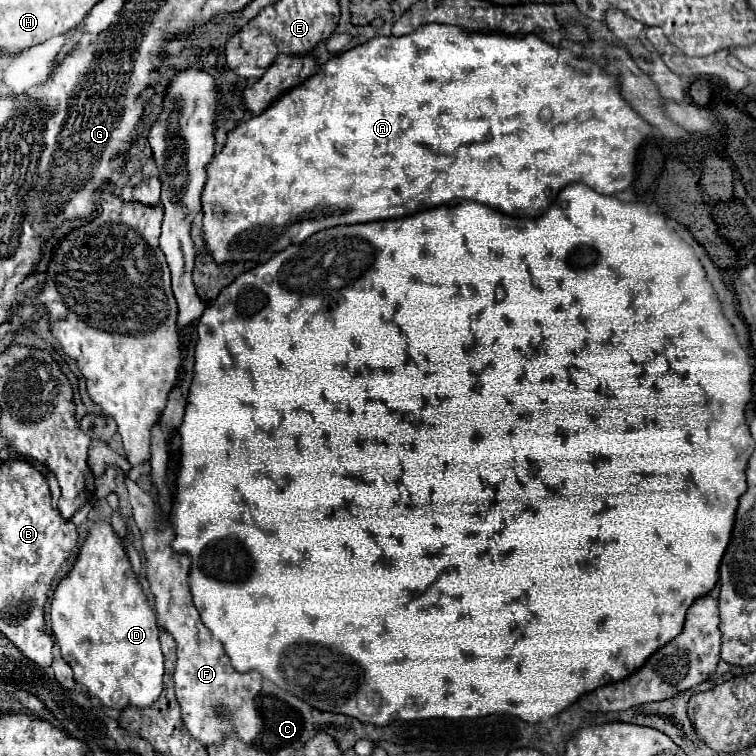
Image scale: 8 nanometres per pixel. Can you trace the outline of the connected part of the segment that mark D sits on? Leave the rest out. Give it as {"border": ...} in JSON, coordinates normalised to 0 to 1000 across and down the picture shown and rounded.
{"border":[[[126,690],[102,730],[94,757],[78,770],[67,802],[67,833],[78,849],[81,868],[99,889],[99,902],[123,923],[144,937],[200,934],[216,910],[216,865],[210,857],[210,831],[205,810],[197,802],[187,772],[160,722],[160,712],[144,690]]]}

